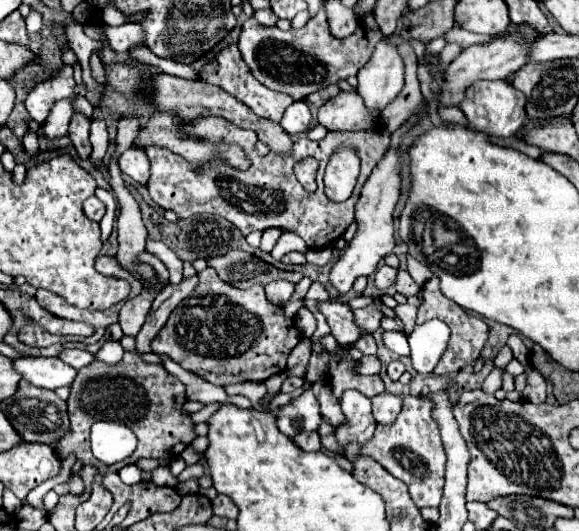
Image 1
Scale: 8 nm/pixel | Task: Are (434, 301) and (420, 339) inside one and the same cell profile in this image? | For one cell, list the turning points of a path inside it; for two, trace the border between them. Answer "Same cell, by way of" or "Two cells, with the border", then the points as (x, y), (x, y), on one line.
Two cells, with the border (417, 325), (424, 324), (429, 320), (439, 319), (450, 328), (450, 343), (447, 344), (446, 352), (443, 352), (443, 357), (435, 366), (433, 373)

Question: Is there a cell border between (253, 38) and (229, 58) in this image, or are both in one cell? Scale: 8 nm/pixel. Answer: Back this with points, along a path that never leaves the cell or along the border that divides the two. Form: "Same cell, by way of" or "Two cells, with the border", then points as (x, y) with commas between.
Two cells, with the border (238, 44), (239, 52), (247, 63), (251, 74), (263, 86), (267, 86), (267, 88), (275, 90), (275, 92), (288, 94), (293, 97), (294, 101)

